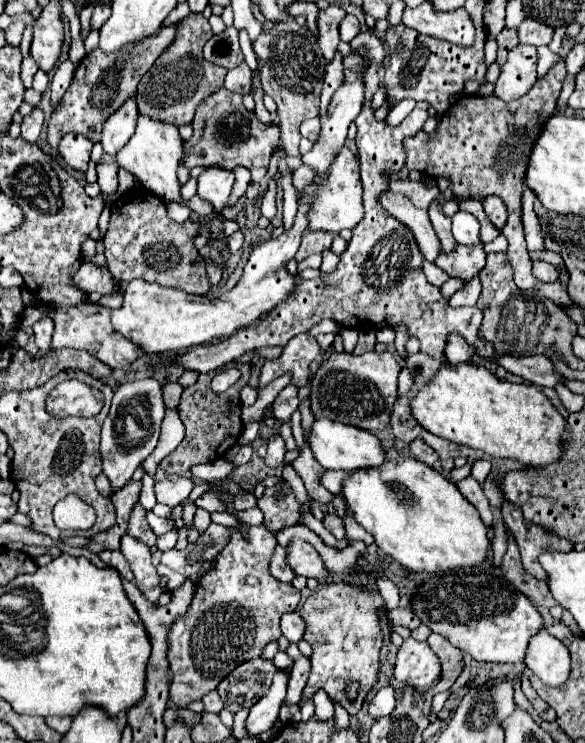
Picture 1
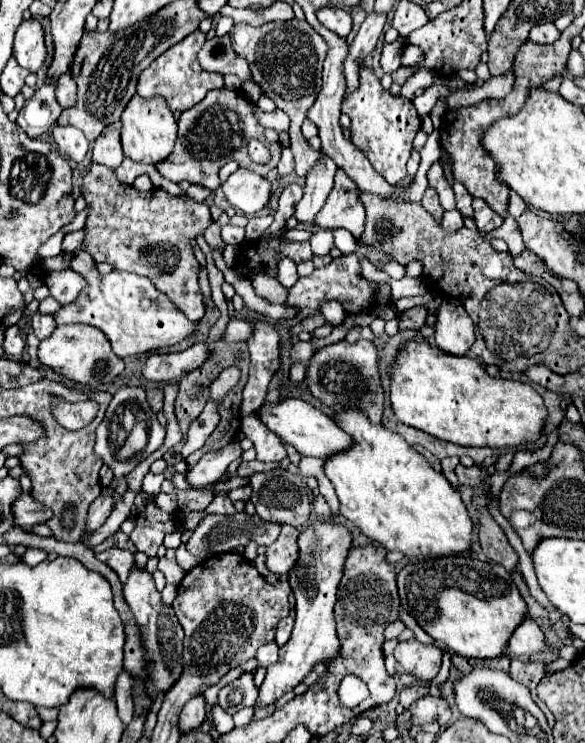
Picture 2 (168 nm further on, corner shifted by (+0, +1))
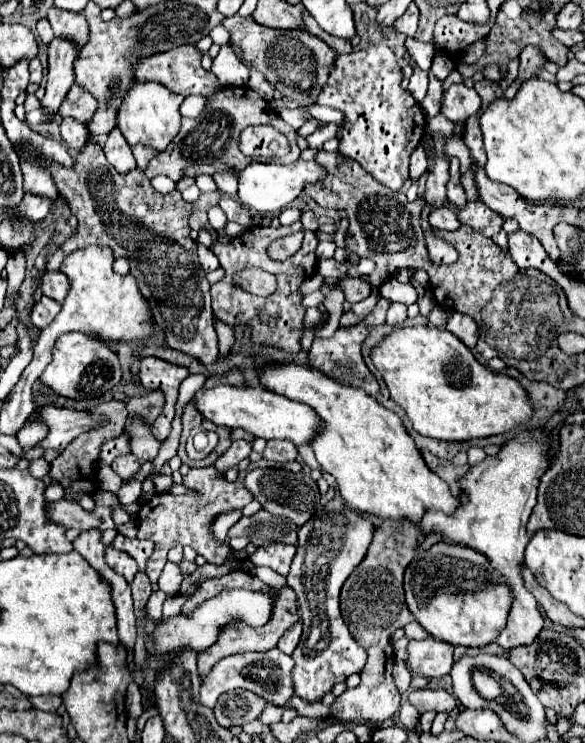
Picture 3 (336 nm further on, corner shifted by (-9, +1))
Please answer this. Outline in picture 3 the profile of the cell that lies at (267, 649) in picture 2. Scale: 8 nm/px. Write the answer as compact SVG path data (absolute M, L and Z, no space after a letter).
M269 649L265 653L239 653L239 655L225 657L215 665L211 675L207 675L207 679L203 679L203 683L201 683L201 703L209 709L215 709L221 693L225 693L229 689L243 687L243 689L249 689L249 691L261 695L263 699L267 699L271 703L283 705L293 695L291 669L293 669L293 659L279 649Z

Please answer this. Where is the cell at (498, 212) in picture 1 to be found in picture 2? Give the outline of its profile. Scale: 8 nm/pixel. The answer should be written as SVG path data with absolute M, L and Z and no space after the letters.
M474 199L472 209L474 209L474 223L480 233L488 233L502 225L502 217L494 213L482 199Z

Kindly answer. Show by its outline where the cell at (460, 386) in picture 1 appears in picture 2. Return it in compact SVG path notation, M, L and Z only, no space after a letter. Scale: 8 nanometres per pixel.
M406 341L398 351L390 375L390 407L400 423L416 427L432 437L450 441L464 447L516 447L522 443L534 443L540 437L546 421L546 407L542 397L526 383L490 377L486 369L466 355L446 355L428 341Z

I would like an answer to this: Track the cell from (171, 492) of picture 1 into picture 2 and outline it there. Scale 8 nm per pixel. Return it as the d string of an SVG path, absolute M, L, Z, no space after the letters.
M230 441L226 447L218 449L218 451L210 451L206 453L190 471L188 471L188 483L192 487L204 487L210 483L220 481L220 477L226 473L228 465L234 459L240 459L242 449L238 445L238 441Z

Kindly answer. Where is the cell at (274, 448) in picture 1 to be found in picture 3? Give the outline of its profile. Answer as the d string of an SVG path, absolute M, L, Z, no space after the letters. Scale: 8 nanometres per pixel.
M267 441L267 447L263 451L263 459L277 461L277 463L295 461L297 459L297 447L293 443L287 443L287 441Z

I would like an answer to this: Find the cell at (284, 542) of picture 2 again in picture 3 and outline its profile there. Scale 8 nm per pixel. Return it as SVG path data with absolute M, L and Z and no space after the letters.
M271 543L267 547L259 547L253 555L251 555L251 561L261 567L271 567L273 571L281 573L281 575L287 575L289 567L291 567L291 561L293 561L293 555L295 555L295 545L287 545L287 543Z

